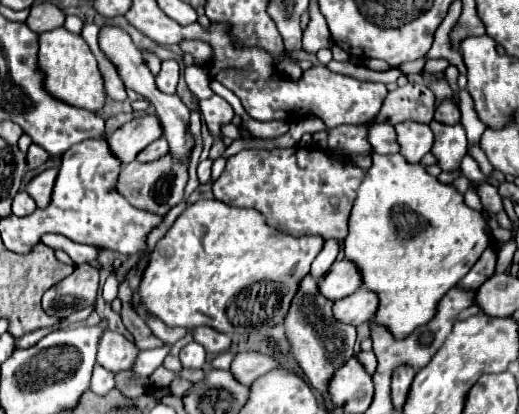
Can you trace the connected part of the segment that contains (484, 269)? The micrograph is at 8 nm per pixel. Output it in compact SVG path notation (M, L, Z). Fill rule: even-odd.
M488 231L488 237L490 237L490 245L488 249L482 253L482 257L476 261L476 265L468 271L468 275L458 283L460 289L478 289L486 279L490 279L494 275L494 269L496 269L496 247L494 247L494 237L492 233Z

